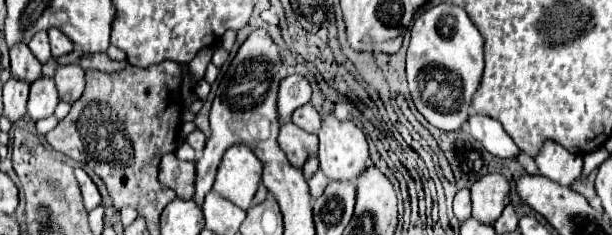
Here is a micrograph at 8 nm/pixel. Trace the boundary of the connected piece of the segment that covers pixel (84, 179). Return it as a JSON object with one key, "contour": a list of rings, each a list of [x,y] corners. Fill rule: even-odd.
{"contour":[[[75,168],[75,178],[81,186],[81,194],[83,194],[83,200],[85,200],[85,208],[87,210],[93,210],[95,206],[101,204],[101,194],[95,186],[95,182],[87,176],[87,172],[83,168]]]}

